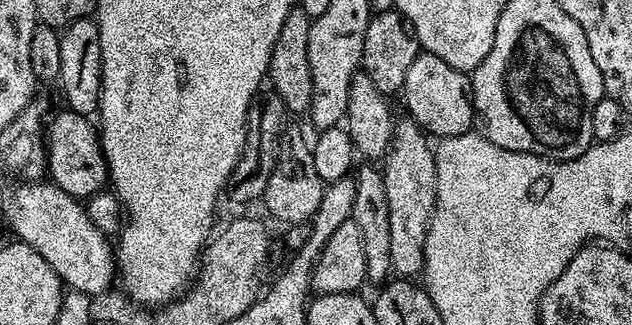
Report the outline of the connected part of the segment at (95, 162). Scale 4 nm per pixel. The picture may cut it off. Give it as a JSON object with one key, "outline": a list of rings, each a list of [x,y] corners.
{"outline":[[[61,109],[54,119],[50,118],[47,123],[47,154],[49,156],[48,178],[68,195],[88,201],[98,191],[106,190],[105,154],[101,149],[98,128],[90,116]]]}

